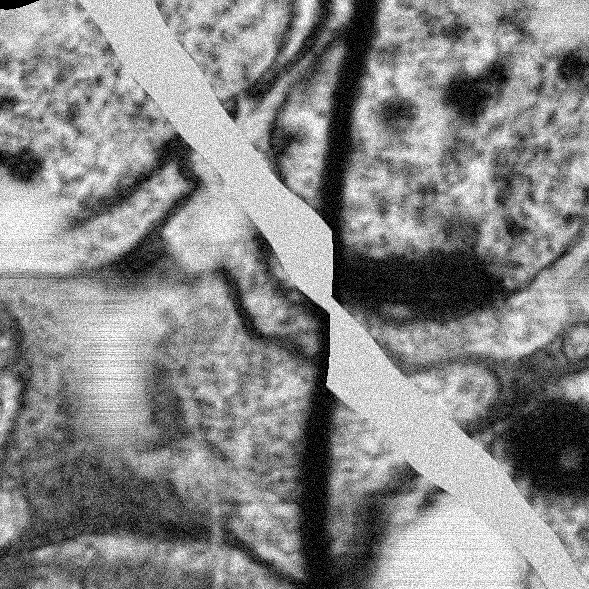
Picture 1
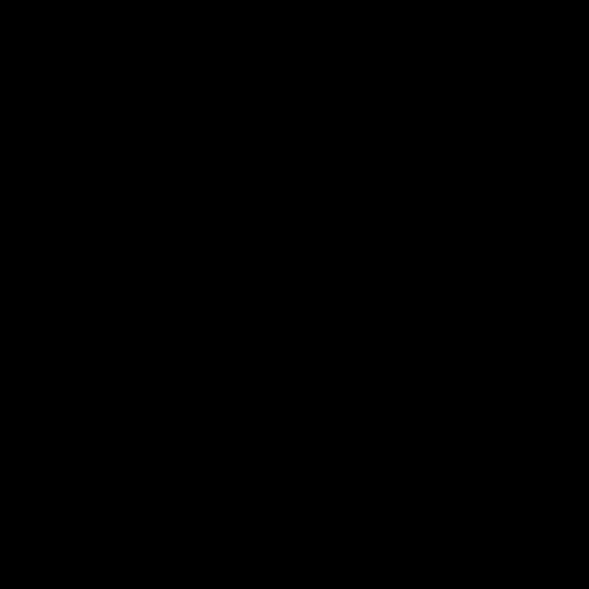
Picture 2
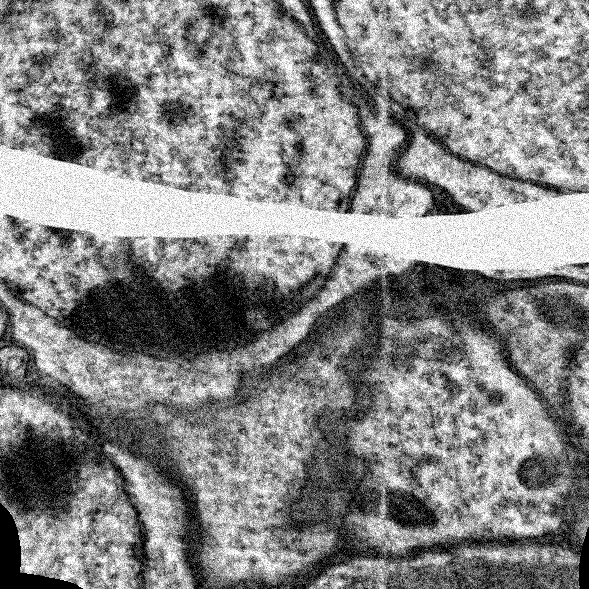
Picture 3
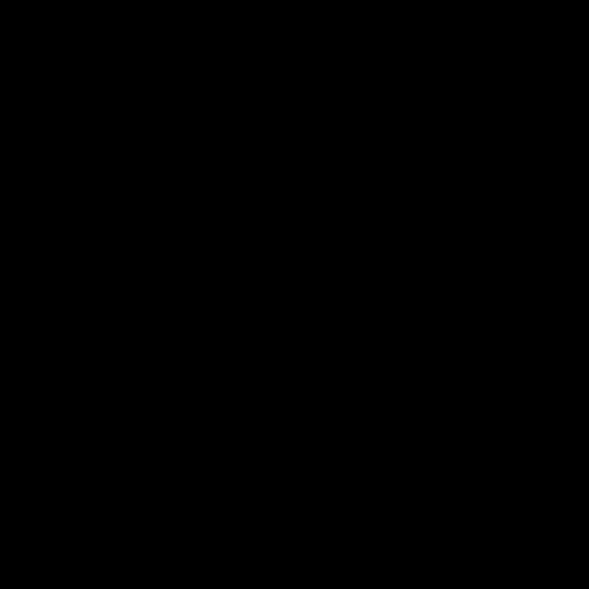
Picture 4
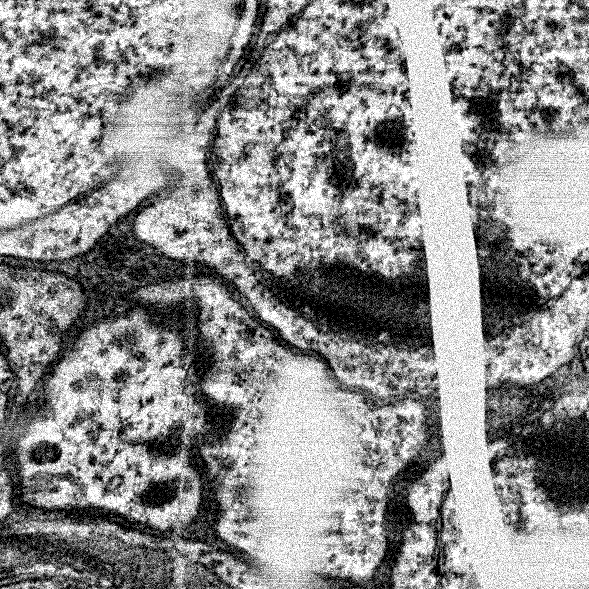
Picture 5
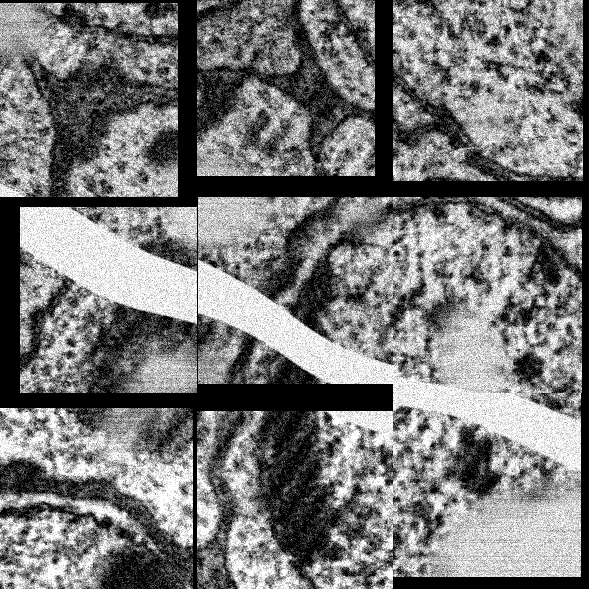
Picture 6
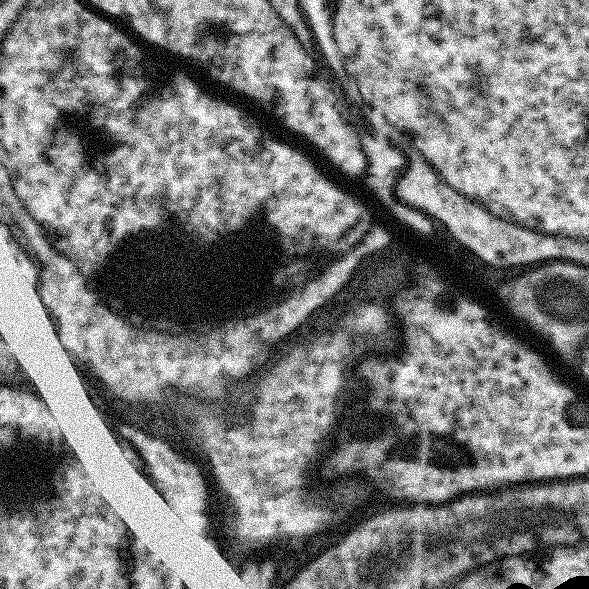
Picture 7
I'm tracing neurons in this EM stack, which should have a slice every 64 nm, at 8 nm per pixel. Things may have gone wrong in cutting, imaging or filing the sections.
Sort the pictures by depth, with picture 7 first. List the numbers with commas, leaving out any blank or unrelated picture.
7, 3, 5, 1, 6

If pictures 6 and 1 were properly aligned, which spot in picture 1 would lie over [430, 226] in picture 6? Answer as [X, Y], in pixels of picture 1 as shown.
[307, 144]

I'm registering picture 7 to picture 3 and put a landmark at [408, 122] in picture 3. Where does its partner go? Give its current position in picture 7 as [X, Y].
[405, 146]

